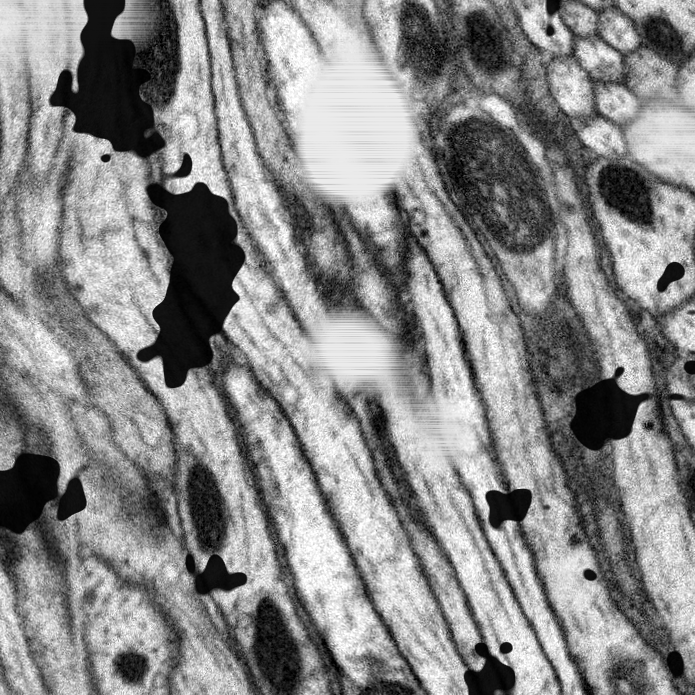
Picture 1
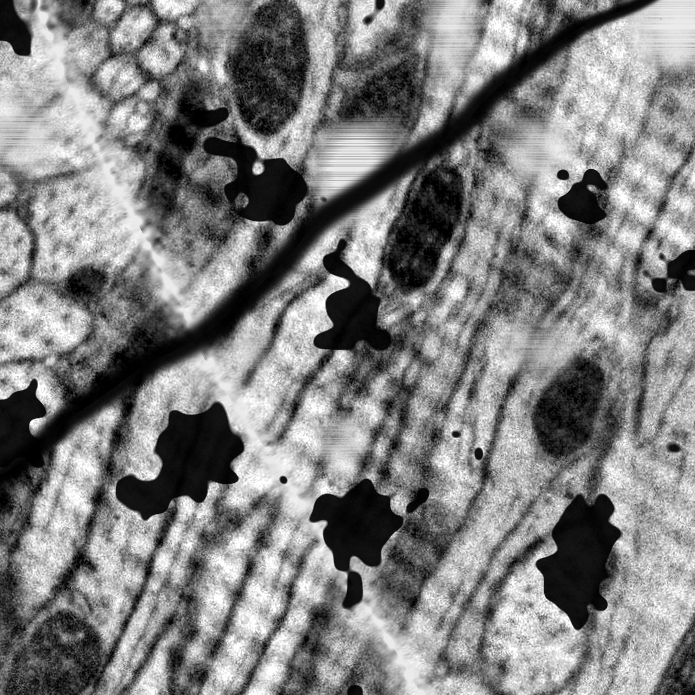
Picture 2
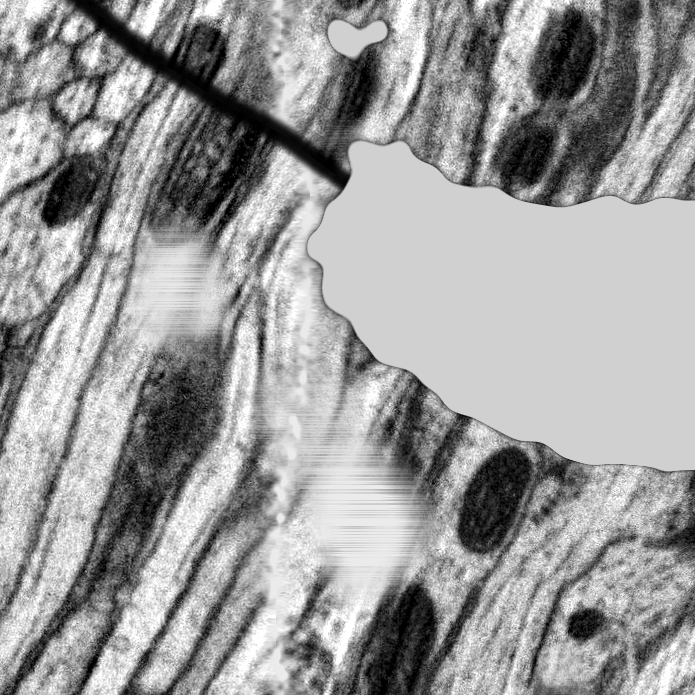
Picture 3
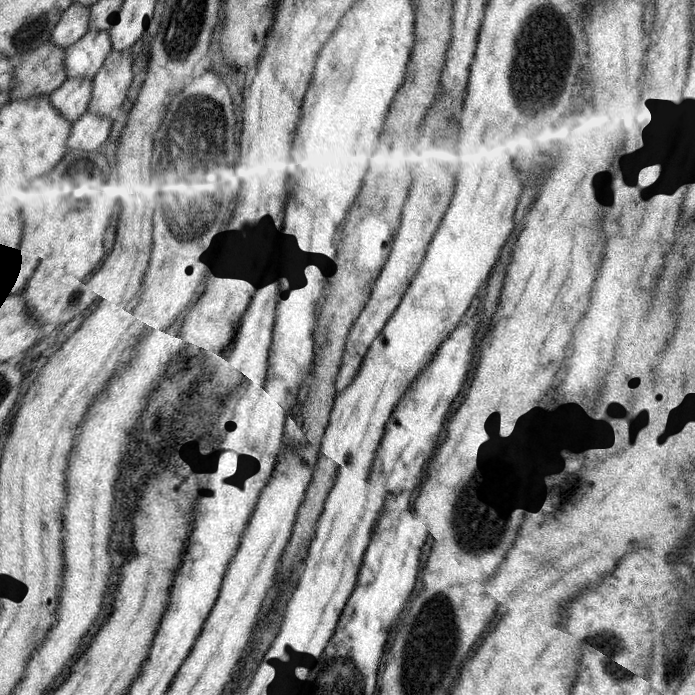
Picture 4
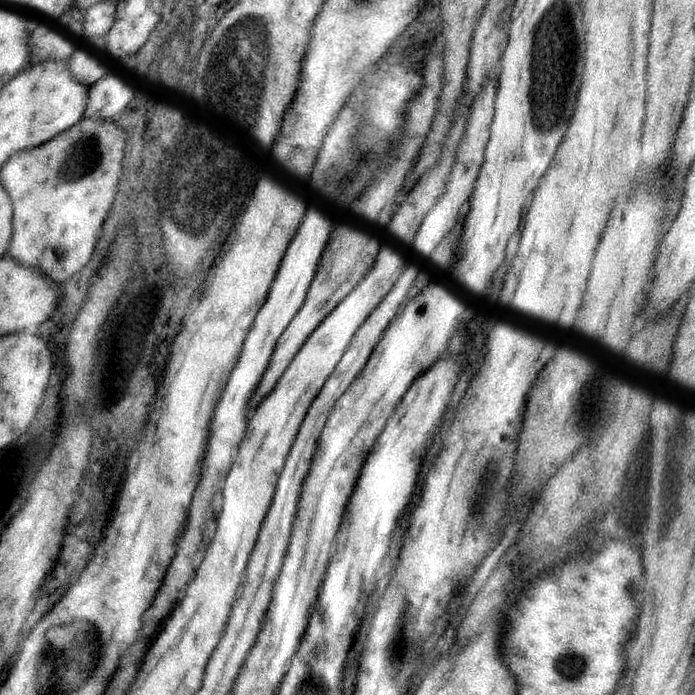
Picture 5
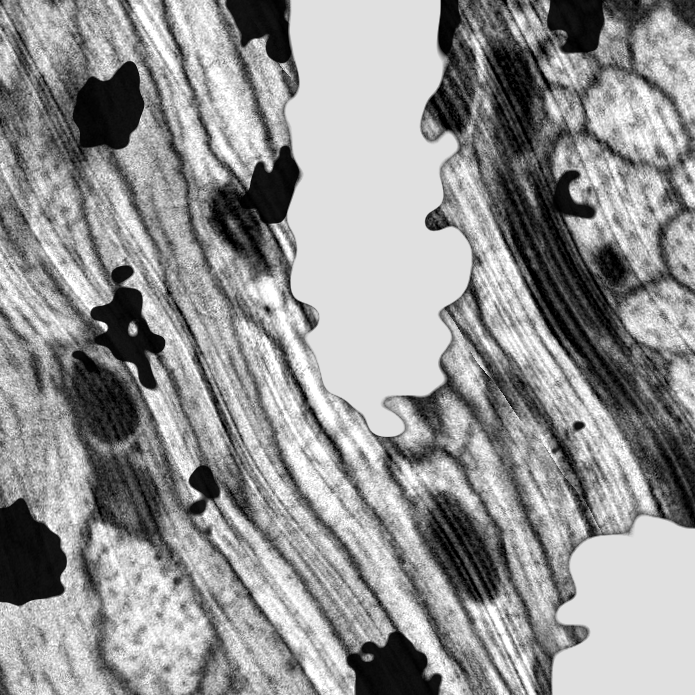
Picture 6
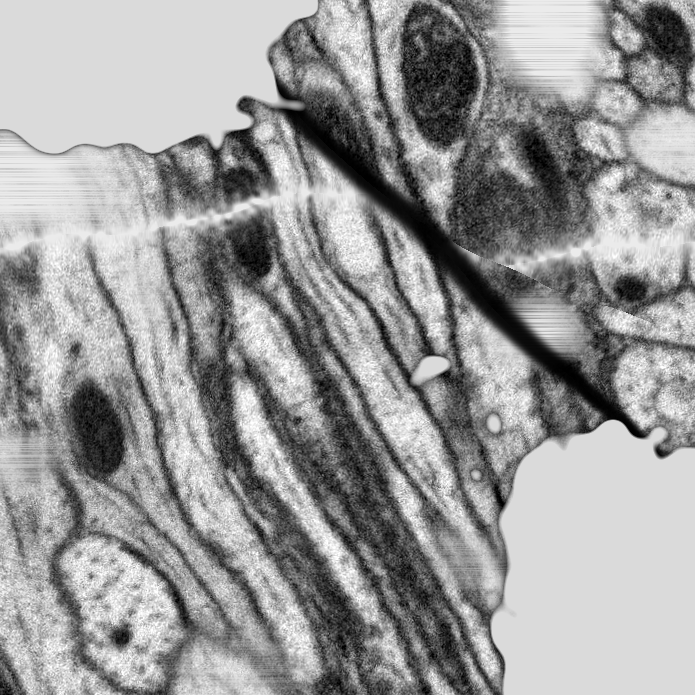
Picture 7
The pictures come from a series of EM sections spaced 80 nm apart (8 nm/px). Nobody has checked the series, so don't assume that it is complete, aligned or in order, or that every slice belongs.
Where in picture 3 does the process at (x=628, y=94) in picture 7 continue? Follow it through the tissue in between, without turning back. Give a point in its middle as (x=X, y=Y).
(x=75, y=101)

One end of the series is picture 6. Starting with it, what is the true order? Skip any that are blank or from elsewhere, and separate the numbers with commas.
6, 2, 7, 5, 1, 4, 3

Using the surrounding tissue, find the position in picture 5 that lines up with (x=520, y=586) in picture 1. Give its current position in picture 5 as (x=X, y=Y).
(x=188, y=568)

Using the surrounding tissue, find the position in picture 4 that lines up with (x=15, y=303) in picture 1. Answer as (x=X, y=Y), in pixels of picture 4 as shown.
(x=647, y=294)

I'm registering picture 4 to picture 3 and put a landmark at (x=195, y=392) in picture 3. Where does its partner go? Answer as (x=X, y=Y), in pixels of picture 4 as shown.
(x=220, y=399)

